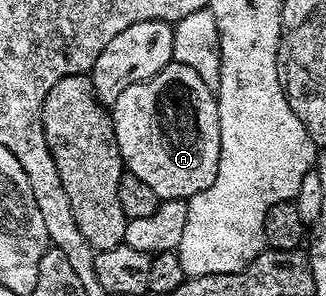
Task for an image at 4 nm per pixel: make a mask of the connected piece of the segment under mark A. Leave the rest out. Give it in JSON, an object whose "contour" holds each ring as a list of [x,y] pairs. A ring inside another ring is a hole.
{"contour":[[[172,61],[163,71],[156,73],[152,78],[140,81],[136,85],[128,85],[128,89],[124,89],[124,93],[120,93],[120,97],[116,97],[116,101],[112,105],[112,114],[114,117],[116,145],[120,145],[120,153],[122,154],[125,170],[131,175],[140,177],[140,181],[146,182],[151,187],[152,193],[158,195],[159,200],[182,199],[188,201],[196,193],[208,189],[208,185],[212,185],[212,181],[216,181],[216,169],[220,161],[220,117],[218,116],[218,101],[215,92],[188,65]]]}

